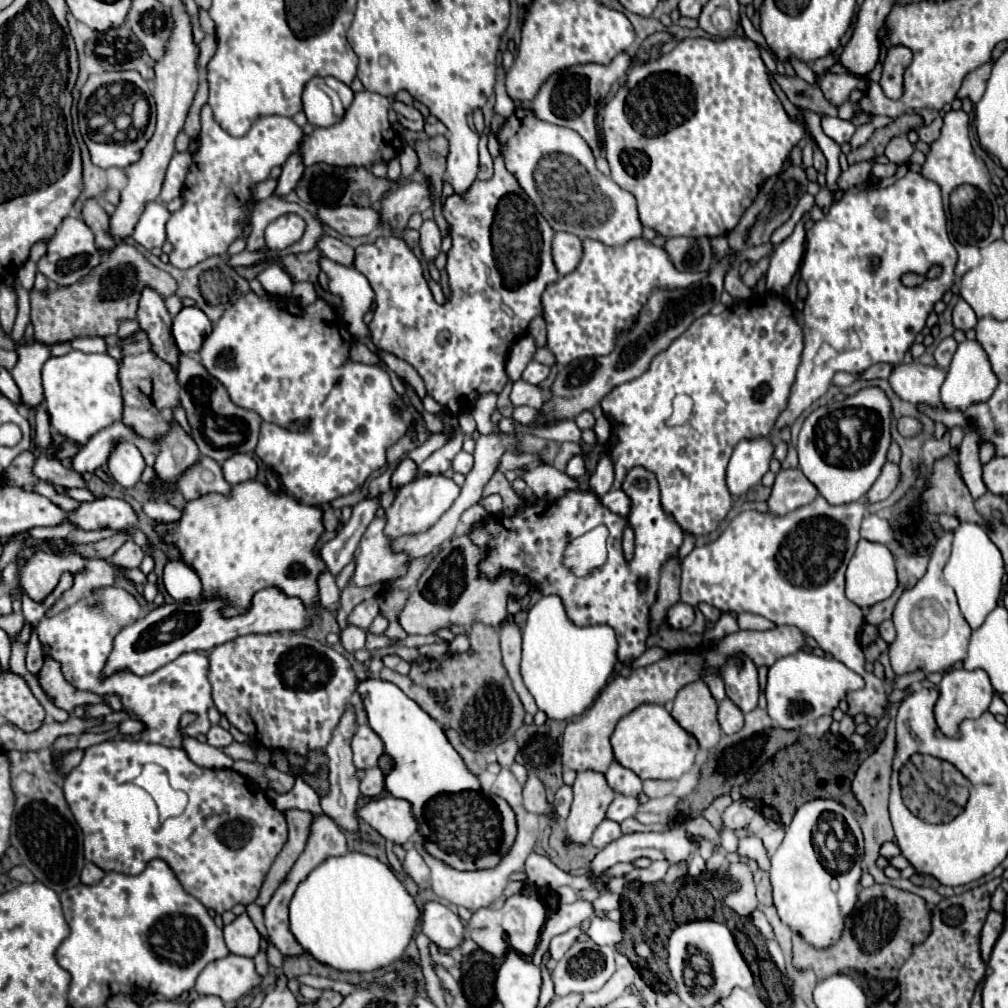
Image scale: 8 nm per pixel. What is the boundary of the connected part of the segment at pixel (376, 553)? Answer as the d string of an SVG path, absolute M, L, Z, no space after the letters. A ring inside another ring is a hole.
M376 517L362 535L360 555L356 557L356 571L352 581L360 587L376 581L392 583L406 575L406 555L394 553L388 547L390 539L384 535L384 517Z

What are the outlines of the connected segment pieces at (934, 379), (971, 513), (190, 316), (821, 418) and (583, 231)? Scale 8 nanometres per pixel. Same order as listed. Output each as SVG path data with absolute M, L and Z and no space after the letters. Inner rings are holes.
M898 363L892 367L888 377L894 393L910 403L928 403L940 407L940 385L944 383L946 371L938 367L926 367L922 363Z
M946 455L934 463L932 481L928 487L928 501L924 501L932 513L954 515L962 523L970 521L984 529L992 529L992 525L974 509L974 499L958 475L958 465L952 455Z
M184 307L174 317L172 335L182 353L198 353L202 341L210 335L210 331L212 331L212 323L196 307Z
M868 387L844 401L814 409L798 435L798 459L804 477L830 505L858 501L874 485L890 447L890 401L878 387Z
M516 109L498 133L508 171L518 179L524 193L532 199L538 213L550 223L554 231L566 231L580 239L596 239L606 245L624 245L624 241L640 237L642 223L636 213L636 199L632 193L620 189L610 177L602 175L594 165L594 155L586 141L572 129L548 125L534 117L532 111Z

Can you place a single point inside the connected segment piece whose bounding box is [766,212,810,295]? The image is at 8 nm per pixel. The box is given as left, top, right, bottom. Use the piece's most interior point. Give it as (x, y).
(785, 261)

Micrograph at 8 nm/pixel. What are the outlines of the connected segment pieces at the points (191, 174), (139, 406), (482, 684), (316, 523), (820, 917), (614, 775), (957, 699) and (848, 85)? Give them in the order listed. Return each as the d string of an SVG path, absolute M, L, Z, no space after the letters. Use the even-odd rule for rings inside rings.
M208 105L202 107L200 121L200 147L192 157L182 189L184 205L174 211L166 223L166 235L174 247L170 263L178 269L188 269L208 257L227 253L230 243L242 233L240 221L250 219L250 185L264 181L274 167L282 167L300 147L304 135L290 117L272 115L260 117L246 137L232 137L214 121Z
M138 329L126 339L120 339L122 359L118 369L118 379L122 387L122 417L120 421L134 431L134 435L144 437L150 443L160 445L164 435L168 433L168 425L172 425L174 409L180 407L180 385L176 371L170 363L160 359L152 349L148 335Z
M476 623L468 631L468 639L470 639L468 651L452 653L452 655L448 653L444 659L420 657L418 661L412 663L412 669L408 675L400 675L400 673L384 667L378 675L378 679L400 687L410 699L414 699L426 713L430 713L442 725L450 725L450 727L458 729L460 739L468 749L480 751L480 753L490 753L522 727L522 723L524 723L522 719L524 719L526 711L522 709L522 703L520 703L518 695L514 693L510 677L502 665L498 639L496 637L480 639L480 635L498 635L498 633L490 625ZM428 687L434 691L442 691L442 689L452 691L452 695L446 699L450 705L450 711L444 711L440 705L436 705L432 701L432 697L428 695Z
M246 481L244 485L232 487L230 497L208 495L208 497L190 501L180 521L170 523L168 527L158 523L156 531L160 533L162 541L168 545L174 545L180 551L182 561L198 573L204 587L204 595L220 593L230 601L230 605L224 609L224 615L228 617L236 613L244 613L244 609L248 607L248 601L252 599L252 593L264 587L278 587L288 595L296 595L304 601L308 609L314 607L318 601L316 577L324 569L324 563L318 555L312 553L312 545L324 533L322 509L312 505L302 505L286 493L276 495L258 481Z
M814 799L804 803L788 825L782 845L772 855L770 881L774 887L774 905L778 915L792 931L798 931L810 945L818 949L826 949L828 945L836 943L840 929L844 929L844 917L848 917L856 903L860 861L854 861L846 873L834 875L826 869L812 843L812 831L816 829L820 815L824 811L842 813L842 809L844 807L834 799Z
M616 761L610 765L606 773L606 781L614 793L620 793L620 795L640 795L642 793L642 781L636 777L636 773L632 773L630 769L624 769L622 765L616 765Z
M954 669L946 673L938 685L938 701L934 707L934 717L936 717L936 727L940 733L946 737L960 737L960 723L964 719L976 719L984 711L988 711L988 705L992 701L992 683L990 677L984 669Z
M826 73L820 79L820 89L834 107L840 107L844 101L848 101L852 89L866 89L866 81L848 74Z

